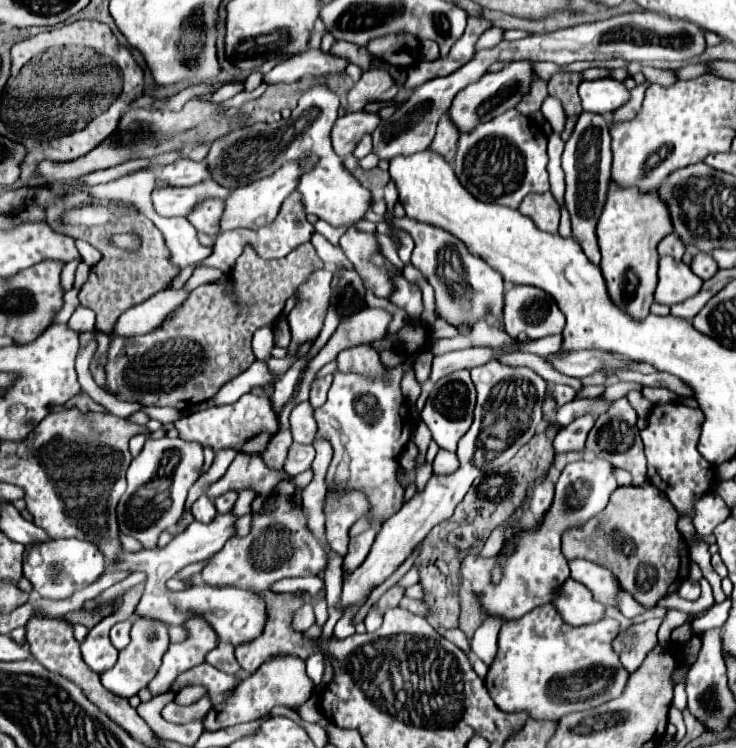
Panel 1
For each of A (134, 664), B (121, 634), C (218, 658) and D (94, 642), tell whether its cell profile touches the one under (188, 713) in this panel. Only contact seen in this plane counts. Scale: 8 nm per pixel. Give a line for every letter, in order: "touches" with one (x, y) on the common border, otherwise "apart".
A: apart
B: apart
C: apart
D: apart

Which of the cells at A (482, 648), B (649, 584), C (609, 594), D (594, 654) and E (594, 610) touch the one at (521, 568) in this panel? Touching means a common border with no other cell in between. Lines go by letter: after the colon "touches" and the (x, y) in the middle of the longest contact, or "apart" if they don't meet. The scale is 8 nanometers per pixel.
A: touches (497, 616)
B: touches (582, 526)
C: touches (569, 569)
D: touches (529, 611)
E: touches (562, 590)

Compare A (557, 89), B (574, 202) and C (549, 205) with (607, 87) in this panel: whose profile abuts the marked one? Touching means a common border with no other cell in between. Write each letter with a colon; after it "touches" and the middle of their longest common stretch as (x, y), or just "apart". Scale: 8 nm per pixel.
A: touches (579, 97)
B: touches (595, 113)
C: apart

